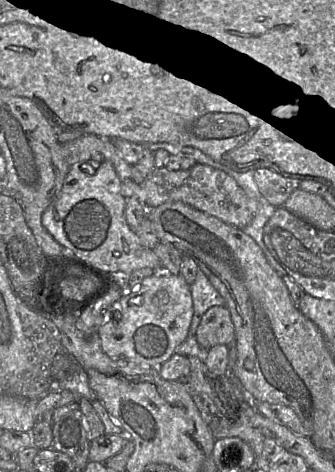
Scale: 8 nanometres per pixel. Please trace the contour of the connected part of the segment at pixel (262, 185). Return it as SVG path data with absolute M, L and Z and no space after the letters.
M269 168L254 170L254 180L262 196L275 207L283 206L290 194L299 188L299 179L284 177Z

